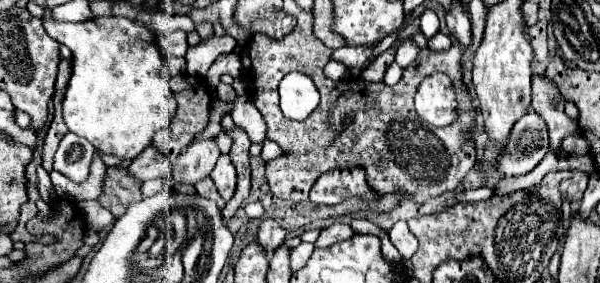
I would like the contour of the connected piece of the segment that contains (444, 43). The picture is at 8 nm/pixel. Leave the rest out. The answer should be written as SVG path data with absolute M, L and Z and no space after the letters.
M437 33L435 37L429 39L427 47L429 47L431 51L447 51L447 49L451 47L451 39L449 39L447 35L443 35L443 33Z

